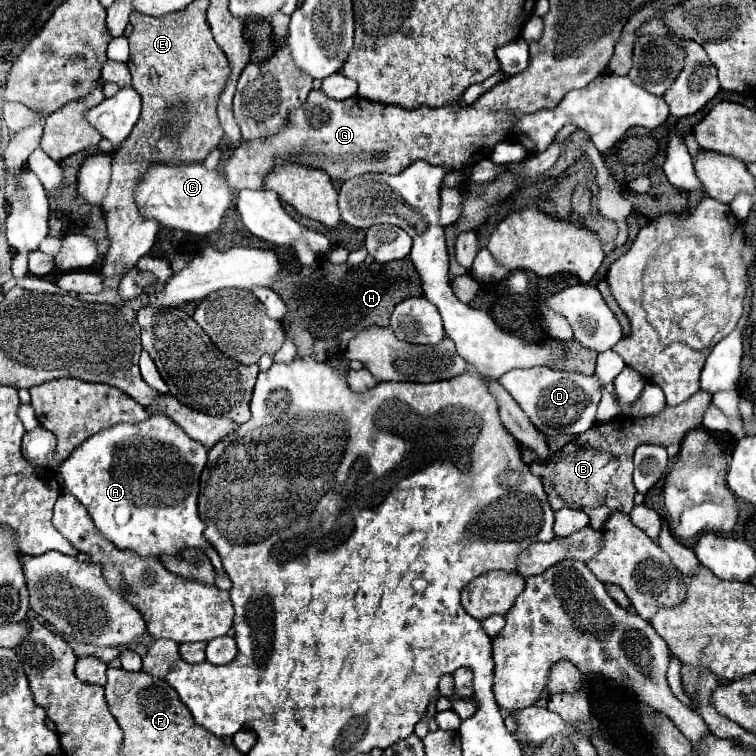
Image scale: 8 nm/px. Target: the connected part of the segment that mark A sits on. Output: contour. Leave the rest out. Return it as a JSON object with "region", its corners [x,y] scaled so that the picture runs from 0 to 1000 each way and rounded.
{"region":[[[197,552],[194,557],[187,557],[187,560],[179,560],[179,562],[171,562],[171,560],[160,560],[160,562],[152,562],[152,565],[144,565],[139,570],[131,570],[128,575],[123,575],[120,581],[110,583],[94,602],[91,607],[75,620],[75,636],[81,639],[83,649],[86,652],[94,652],[102,657],[102,663],[118,676],[126,697],[152,721],[152,724],[160,724],[160,726],[168,726],[184,737],[205,737],[205,739],[213,739],[216,734],[221,737],[229,737],[229,734],[237,734],[239,729],[245,726],[274,726],[279,724],[279,718],[271,713],[269,702],[271,702],[271,692],[263,687],[263,676],[261,676],[261,657],[263,657],[263,631],[266,631],[266,623],[274,612],[274,594],[261,586],[258,581],[253,581],[234,560],[229,560],[224,552]]]}

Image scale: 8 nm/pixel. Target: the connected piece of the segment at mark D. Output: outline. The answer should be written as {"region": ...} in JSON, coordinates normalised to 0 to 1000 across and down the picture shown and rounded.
{"region":[[[726,485],[679,488],[668,493],[660,507],[689,536],[705,562],[721,575],[769,575],[787,562],[787,544],[795,528],[792,501],[787,496],[769,496],[753,491],[734,491]]]}

